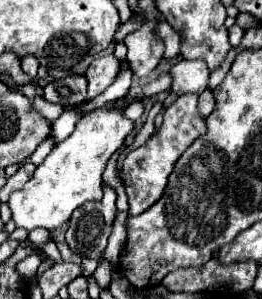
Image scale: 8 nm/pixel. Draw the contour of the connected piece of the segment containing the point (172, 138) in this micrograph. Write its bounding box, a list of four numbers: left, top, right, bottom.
[122,94,206,216]

